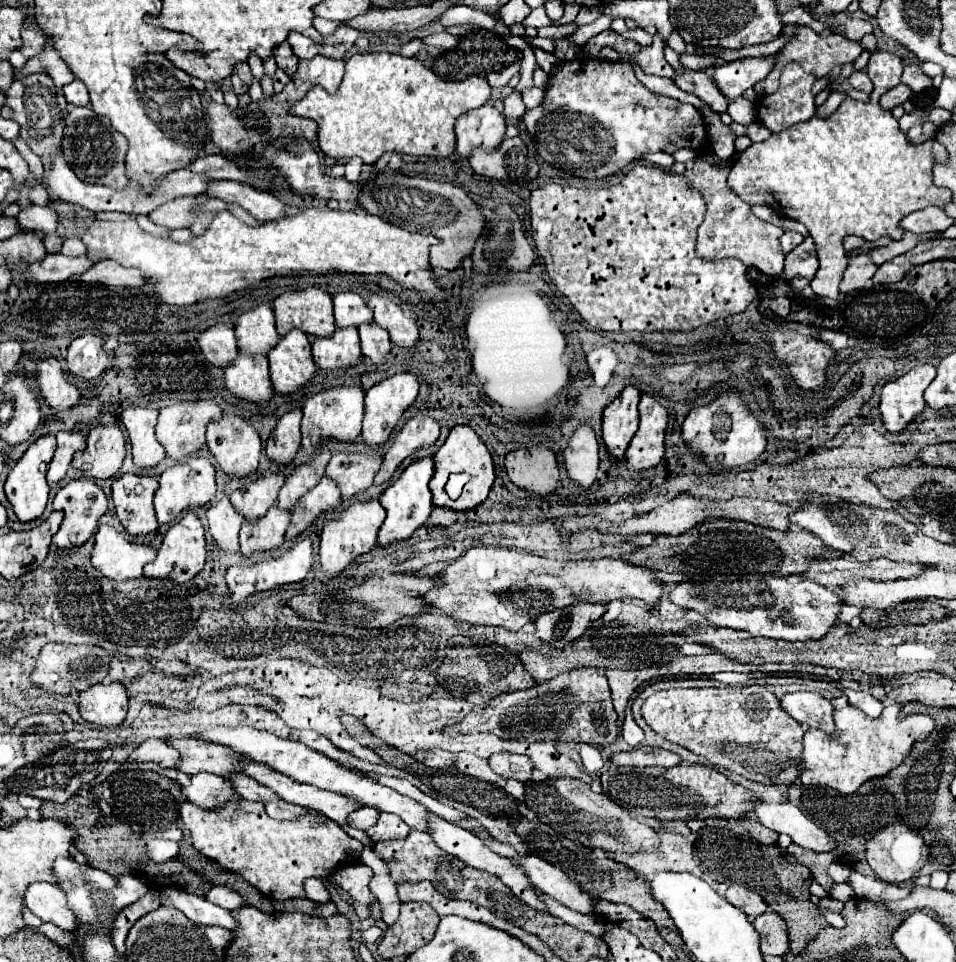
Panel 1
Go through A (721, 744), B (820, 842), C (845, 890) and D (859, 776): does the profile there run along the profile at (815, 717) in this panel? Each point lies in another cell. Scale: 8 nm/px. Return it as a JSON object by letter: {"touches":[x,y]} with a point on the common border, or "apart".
{"A":{"touches":[790,715]},"B":"apart","C":"apart","D":{"touches":[826,731]}}

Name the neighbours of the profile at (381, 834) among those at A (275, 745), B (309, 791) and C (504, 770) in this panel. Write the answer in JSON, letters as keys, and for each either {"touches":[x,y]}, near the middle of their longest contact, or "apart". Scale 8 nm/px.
{"A":{"touches":[398,817]},"B":{"touches":[369,837]},"C":"apart"}

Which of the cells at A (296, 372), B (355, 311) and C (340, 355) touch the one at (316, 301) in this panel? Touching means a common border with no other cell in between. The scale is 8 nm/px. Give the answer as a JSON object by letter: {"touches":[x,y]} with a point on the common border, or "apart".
{"A":{"touches":[297,330]},"B":{"touches":[333,310]},"C":{"touches":[324,337]}}

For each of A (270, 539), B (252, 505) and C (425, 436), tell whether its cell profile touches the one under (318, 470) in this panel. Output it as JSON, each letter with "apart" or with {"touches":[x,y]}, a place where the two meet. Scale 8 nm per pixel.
{"A":{"touches":[282,509]},"B":{"touches":[279,491]},"C":"apart"}

